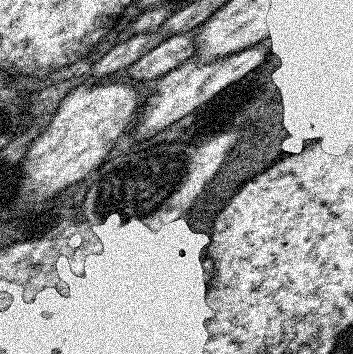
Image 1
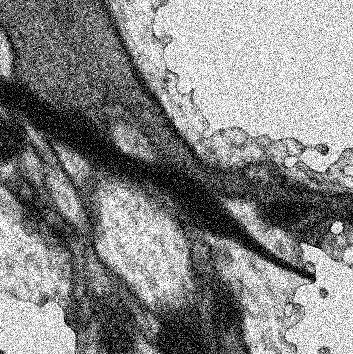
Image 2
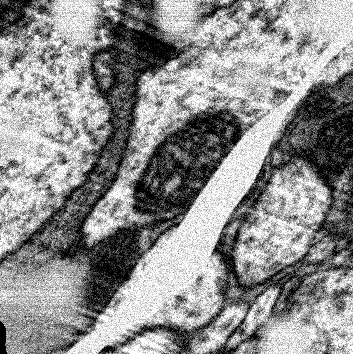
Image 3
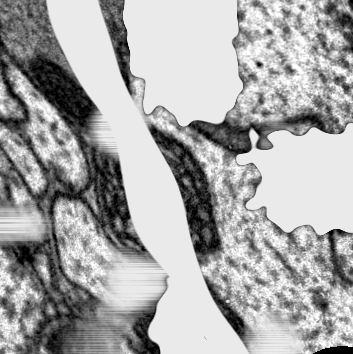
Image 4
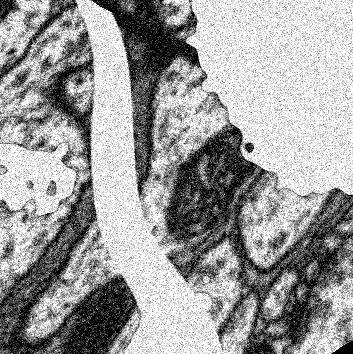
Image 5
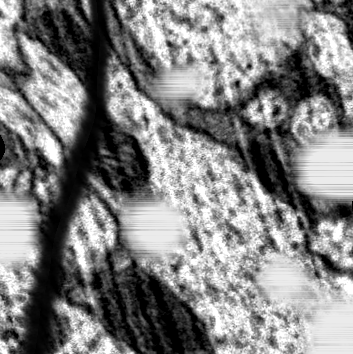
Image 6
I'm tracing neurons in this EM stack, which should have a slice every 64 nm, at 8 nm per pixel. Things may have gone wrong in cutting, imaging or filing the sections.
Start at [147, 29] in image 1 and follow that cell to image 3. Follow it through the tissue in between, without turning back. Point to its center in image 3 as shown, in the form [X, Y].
[248, 350]

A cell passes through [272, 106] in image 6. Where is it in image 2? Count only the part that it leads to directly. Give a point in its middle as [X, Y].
[265, 174]

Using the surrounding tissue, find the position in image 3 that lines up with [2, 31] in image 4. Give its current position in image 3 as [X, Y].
[50, 351]

